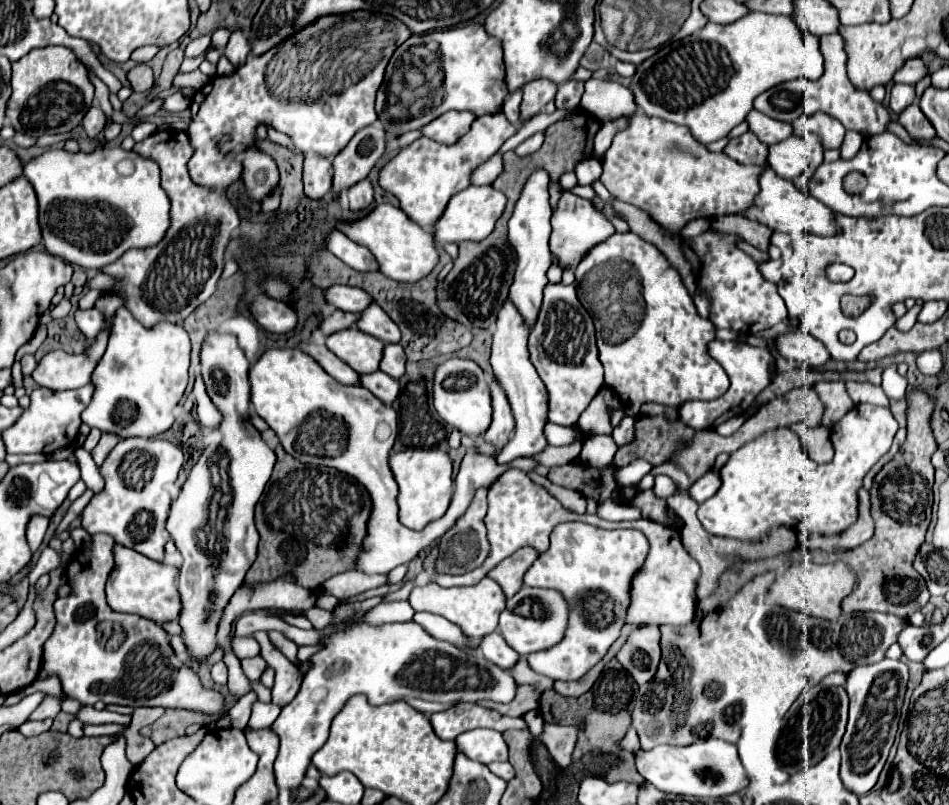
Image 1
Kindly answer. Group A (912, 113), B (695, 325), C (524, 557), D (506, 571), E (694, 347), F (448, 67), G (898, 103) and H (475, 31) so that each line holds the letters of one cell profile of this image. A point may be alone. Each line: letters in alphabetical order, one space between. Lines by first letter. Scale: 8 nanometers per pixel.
A
B E
C D
F H
G

